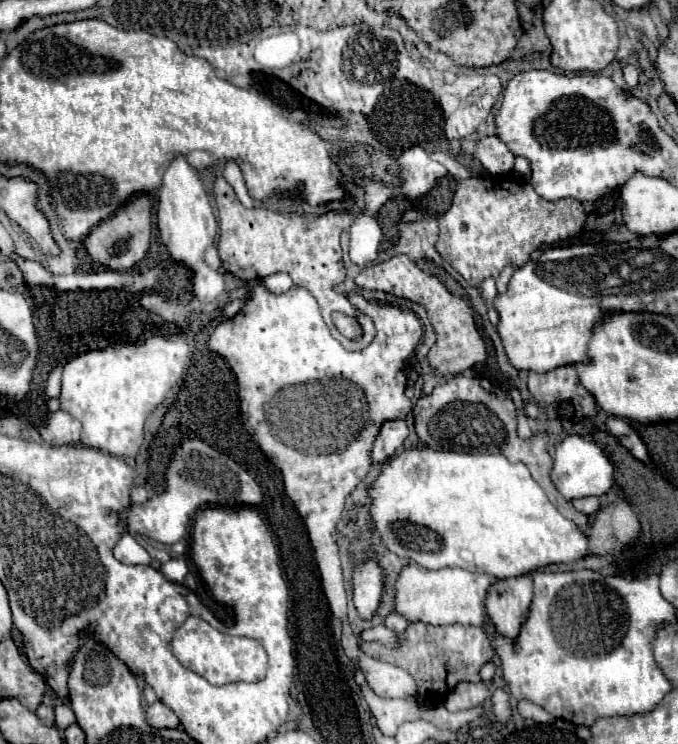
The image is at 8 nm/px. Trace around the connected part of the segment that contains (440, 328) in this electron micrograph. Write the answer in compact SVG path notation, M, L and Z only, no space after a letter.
M395 256L387 262L363 268L359 272L359 276L355 278L355 284L363 290L383 290L383 292L389 292L389 294L395 294L399 298L407 298L411 302L417 302L417 304L425 306L427 318L433 324L433 330L437 334L437 340L427 354L429 366L433 368L435 376L461 374L463 370L475 366L477 362L483 362L487 358L485 342L483 342L481 334L477 332L471 306L463 298L447 292L447 288L435 276L425 274L407 256Z

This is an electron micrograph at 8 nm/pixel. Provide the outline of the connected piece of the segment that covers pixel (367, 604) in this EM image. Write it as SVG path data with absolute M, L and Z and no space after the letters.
M375 556L365 558L353 566L353 604L363 620L371 620L381 606L385 572Z

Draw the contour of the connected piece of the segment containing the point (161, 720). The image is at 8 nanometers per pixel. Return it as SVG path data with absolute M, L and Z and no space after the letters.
M155 702L147 708L147 722L153 728L177 728L179 726L177 716L163 702Z

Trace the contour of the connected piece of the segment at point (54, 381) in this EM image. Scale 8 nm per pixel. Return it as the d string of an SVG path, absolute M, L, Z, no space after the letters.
M57 366L51 374L49 374L49 382L47 382L47 388L45 388L45 394L47 394L47 400L49 398L55 398L55 392L61 390L61 366Z

